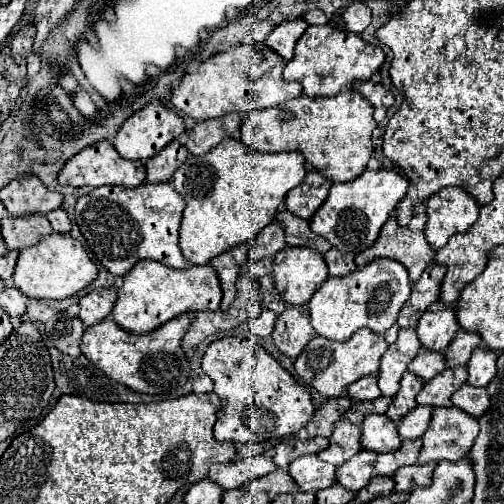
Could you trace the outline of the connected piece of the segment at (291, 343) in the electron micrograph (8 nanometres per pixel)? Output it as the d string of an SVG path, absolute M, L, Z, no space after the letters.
M287 307L275 321L273 343L285 355L295 359L305 345L315 337L309 323L307 307Z

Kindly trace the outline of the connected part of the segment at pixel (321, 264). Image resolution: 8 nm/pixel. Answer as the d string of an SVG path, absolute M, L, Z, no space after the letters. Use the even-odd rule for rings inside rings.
M285 247L275 255L273 281L287 305L305 305L327 277L327 263L317 251Z

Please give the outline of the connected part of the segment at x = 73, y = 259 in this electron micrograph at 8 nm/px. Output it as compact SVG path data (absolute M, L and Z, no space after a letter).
M49 235L37 247L29 247L19 253L15 273L13 273L13 285L31 299L53 299L61 301L77 291L85 289L89 283L97 279L99 269L89 259L87 251L79 241L75 241L71 235Z

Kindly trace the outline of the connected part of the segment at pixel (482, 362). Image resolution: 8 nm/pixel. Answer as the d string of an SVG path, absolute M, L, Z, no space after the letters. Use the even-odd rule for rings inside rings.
M479 345L473 351L471 361L467 363L467 371L469 371L469 381L467 383L475 385L475 387L487 387L497 373L495 363L497 363L497 353Z

